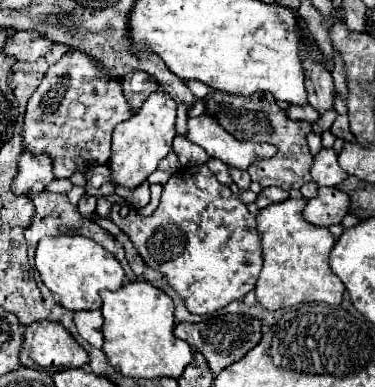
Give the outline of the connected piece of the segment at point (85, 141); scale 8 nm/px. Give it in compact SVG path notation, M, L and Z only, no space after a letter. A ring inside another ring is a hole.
M68 50L60 62L48 68L42 84L28 100L24 116L24 150L30 150L34 154L48 154L54 164L54 176L70 178L76 170L86 172L92 164L106 164L110 160L112 132L116 124L128 120L130 116L132 108L122 94L122 84L116 78L106 76L106 72L102 72L102 66L98 66L98 62L94 62L90 56L78 50Z

